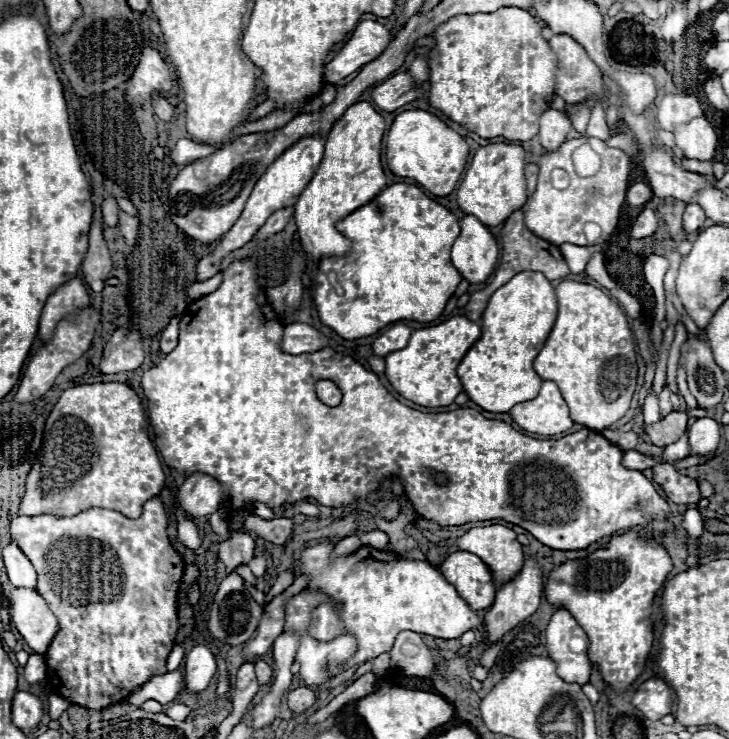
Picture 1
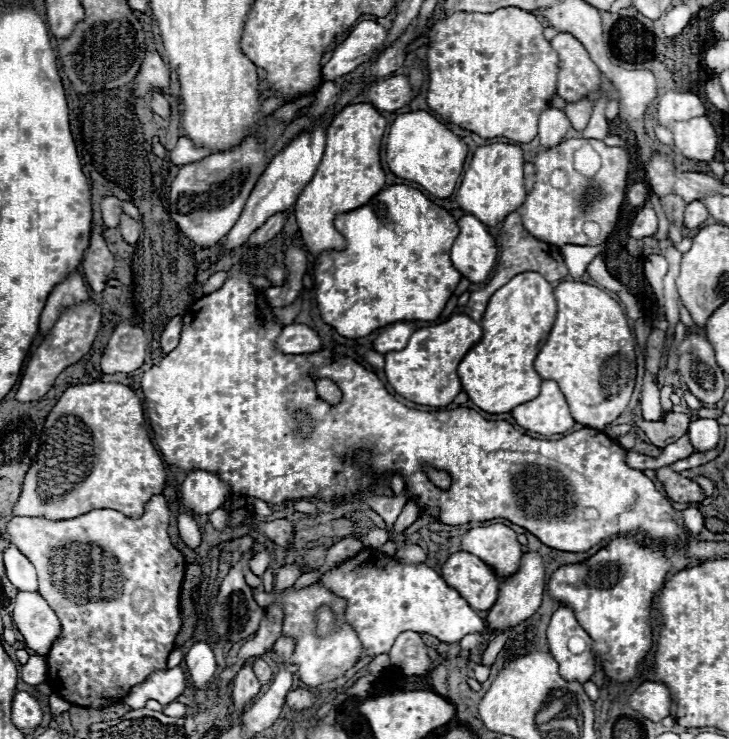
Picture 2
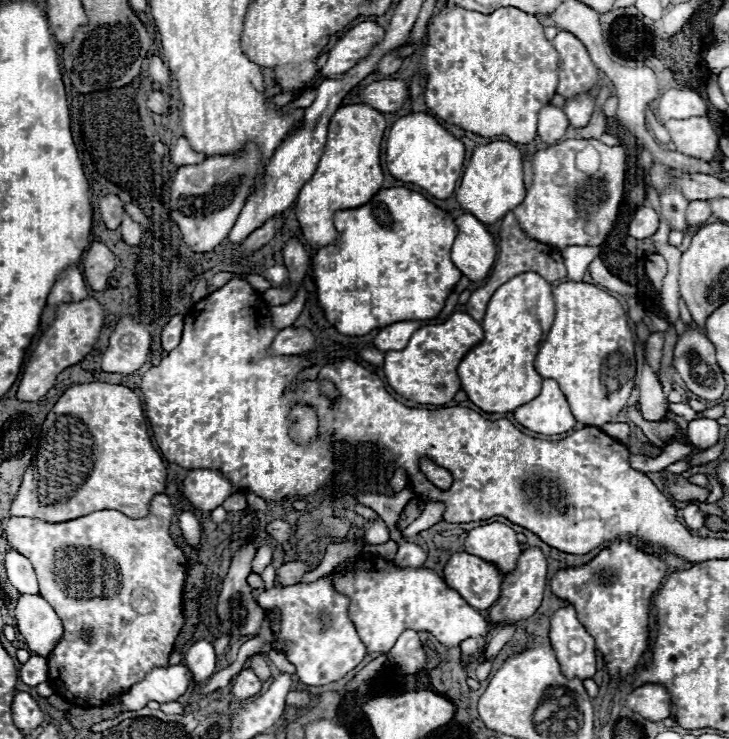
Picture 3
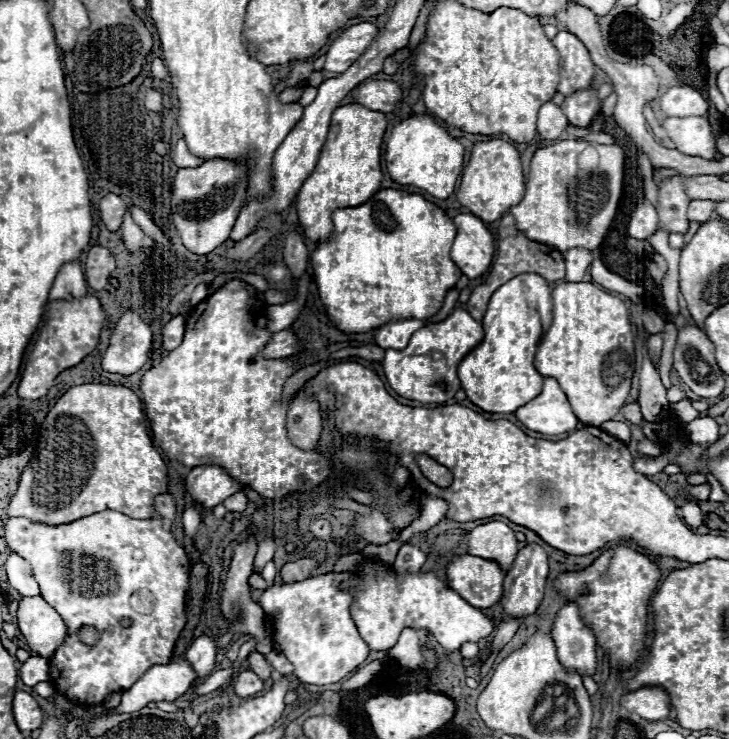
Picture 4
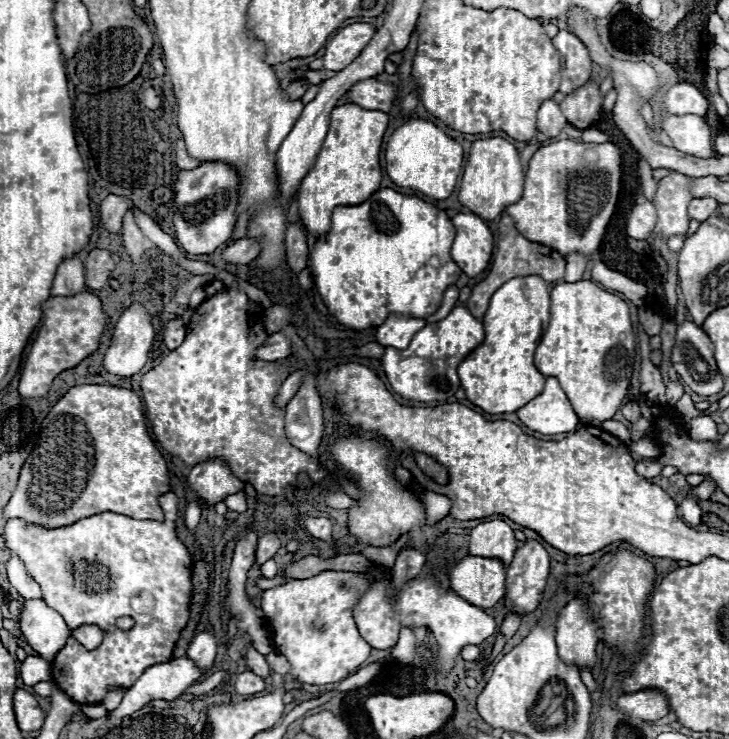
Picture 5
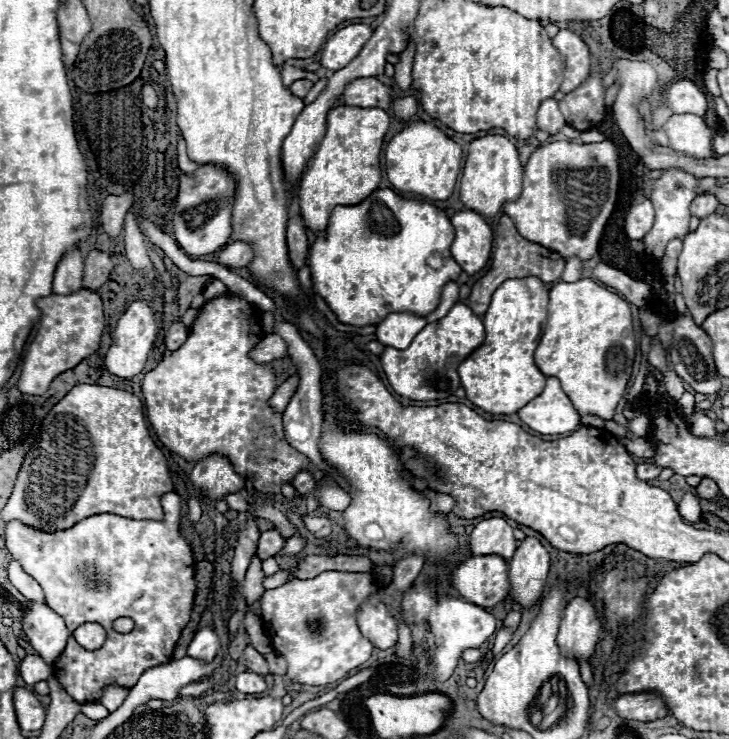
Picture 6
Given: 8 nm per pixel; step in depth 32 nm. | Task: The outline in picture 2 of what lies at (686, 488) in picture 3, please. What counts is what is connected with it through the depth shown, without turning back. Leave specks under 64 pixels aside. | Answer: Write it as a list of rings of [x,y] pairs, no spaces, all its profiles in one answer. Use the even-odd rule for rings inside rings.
[[[668,466],[656,470],[656,474],[658,474],[658,480],[664,484],[664,488],[668,492],[668,498],[672,502],[698,504],[698,502],[702,502],[706,498],[704,490],[696,482],[692,482],[692,480],[688,480],[688,478],[676,474],[676,472],[672,472]]]

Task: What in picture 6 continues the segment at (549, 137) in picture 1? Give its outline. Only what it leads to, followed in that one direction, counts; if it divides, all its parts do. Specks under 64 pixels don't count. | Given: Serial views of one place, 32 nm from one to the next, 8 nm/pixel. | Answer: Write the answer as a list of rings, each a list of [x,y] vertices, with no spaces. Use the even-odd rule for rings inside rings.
[[[546,98],[540,104],[538,114],[536,114],[536,124],[540,130],[546,130],[550,134],[556,134],[566,124],[564,116],[558,110],[558,102],[554,98]]]

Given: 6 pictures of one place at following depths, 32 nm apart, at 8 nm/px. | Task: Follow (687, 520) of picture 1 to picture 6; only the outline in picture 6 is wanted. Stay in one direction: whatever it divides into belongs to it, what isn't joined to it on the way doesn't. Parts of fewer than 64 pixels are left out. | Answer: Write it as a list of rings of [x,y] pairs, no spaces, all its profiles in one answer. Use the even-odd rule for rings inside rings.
[[[686,492],[686,494],[682,496],[680,504],[678,504],[678,510],[680,510],[680,514],[682,514],[684,520],[688,520],[688,522],[698,522],[698,520],[700,520],[700,514],[702,514],[698,496],[692,494],[692,492]]]

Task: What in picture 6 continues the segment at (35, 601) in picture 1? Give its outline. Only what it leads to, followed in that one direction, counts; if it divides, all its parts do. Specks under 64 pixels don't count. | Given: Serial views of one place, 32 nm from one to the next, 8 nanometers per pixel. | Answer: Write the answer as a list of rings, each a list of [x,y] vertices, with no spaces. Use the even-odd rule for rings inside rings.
[[[32,602],[24,614],[24,630],[36,652],[44,652],[42,656],[48,664],[54,664],[62,654],[70,634],[64,620],[54,610],[36,602]]]

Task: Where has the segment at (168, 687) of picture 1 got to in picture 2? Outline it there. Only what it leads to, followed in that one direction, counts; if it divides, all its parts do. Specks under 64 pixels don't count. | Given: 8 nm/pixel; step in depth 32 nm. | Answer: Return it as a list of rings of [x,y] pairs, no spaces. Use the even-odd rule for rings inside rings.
[[[182,666],[156,670],[144,682],[136,684],[122,702],[132,710],[140,710],[148,700],[156,700],[160,704],[174,702],[188,686],[188,672]]]

